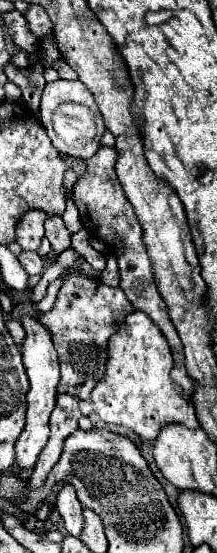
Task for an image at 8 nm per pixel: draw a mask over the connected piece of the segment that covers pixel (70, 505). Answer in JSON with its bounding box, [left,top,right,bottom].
[56,485,82,537]

